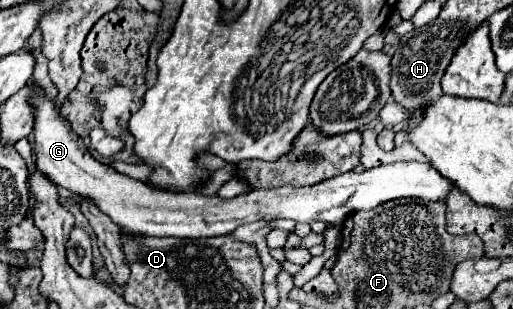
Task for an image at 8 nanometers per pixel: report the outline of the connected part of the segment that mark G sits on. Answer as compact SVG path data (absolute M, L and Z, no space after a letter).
M34 96L32 102L36 106L34 144L38 170L42 170L54 184L70 190L72 194L92 200L120 228L128 228L142 236L208 238L230 234L246 222L274 218L290 218L304 224L308 224L310 220L338 224L354 212L372 210L374 206L394 198L424 198L432 202L446 200L446 196L454 188L454 184L440 172L436 172L428 162L394 162L380 164L376 168L364 170L362 174L346 172L304 188L282 186L272 190L252 190L232 200L202 196L196 192L176 194L174 190L156 190L156 186L148 186L148 182L134 180L126 174L116 172L112 166L98 162L82 144L82 140L70 130L70 124L64 120L64 116L56 112L52 100L48 100L46 96Z

